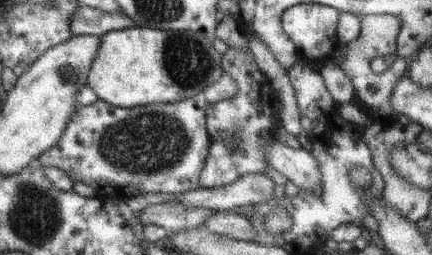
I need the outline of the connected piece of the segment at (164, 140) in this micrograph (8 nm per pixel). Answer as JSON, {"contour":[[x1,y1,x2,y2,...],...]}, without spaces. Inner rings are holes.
{"contour":[[224,72,219,81,209,85,195,97,177,103,156,103,125,108,102,99,91,105,78,106,71,114,59,142,42,153,37,161,43,167,58,167,77,183,103,189,109,197,141,195,142,193,180,193,200,185,201,171,209,155,207,106,237,95,237,82],[79,133,92,133,93,143,83,145]]}

